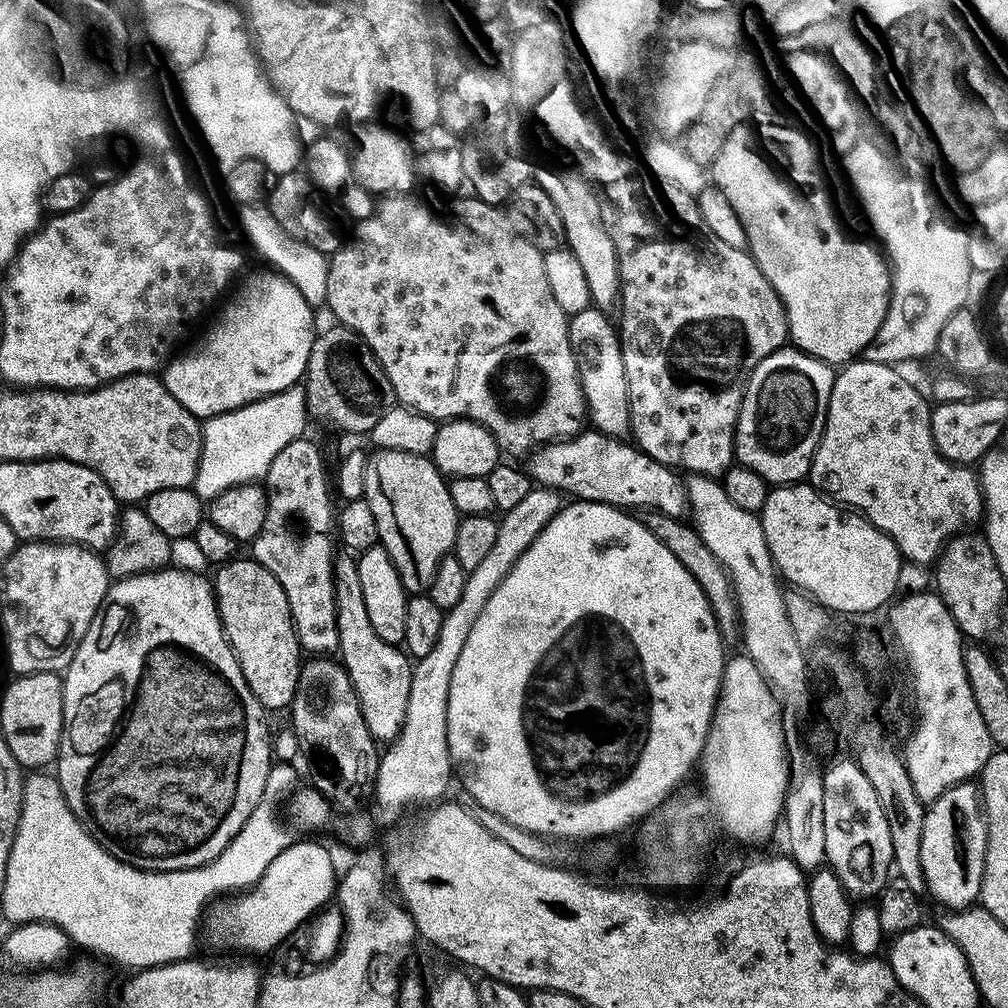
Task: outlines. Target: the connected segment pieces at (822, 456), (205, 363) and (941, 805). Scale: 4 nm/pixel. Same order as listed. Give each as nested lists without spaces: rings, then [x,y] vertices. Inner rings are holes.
[[[853,359],[835,373],[832,381],[832,389],[830,390],[830,402],[828,403],[826,422],[824,423],[824,429],[820,435],[816,452],[812,456],[812,465],[808,471],[806,480],[821,496],[863,516],[864,519],[869,520],[878,530],[882,530],[892,540],[896,541],[900,555],[907,563],[909,560],[912,564],[931,565],[936,557],[940,555],[940,551],[944,549],[945,544],[953,536],[965,531],[966,525],[964,523],[968,523],[968,526],[976,526],[981,523],[984,515],[984,493],[980,490],[980,477],[971,467],[952,463],[952,461],[946,459],[936,449],[936,443],[932,437],[932,408],[929,401],[918,391],[915,383],[911,379],[907,380],[900,373],[901,369],[899,367],[893,366],[883,359],[880,359],[881,361],[864,359]]]
[[[263,271],[253,276],[245,275],[244,285],[231,293],[232,301],[221,310],[220,317],[213,322],[204,341],[197,348],[190,349],[185,356],[173,355],[162,369],[166,390],[170,390],[170,394],[174,394],[174,398],[178,398],[178,402],[182,402],[182,406],[186,406],[186,410],[190,410],[194,417],[207,418],[233,412],[256,400],[263,400],[265,396],[272,396],[275,392],[295,388],[304,379],[314,339],[313,305],[308,304],[299,290],[279,272]]]
[[[975,783],[955,784],[950,790],[927,805],[922,822],[920,861],[927,895],[932,895],[944,910],[959,910],[973,907],[979,901],[982,874],[988,845],[988,822],[984,819],[978,788]]]

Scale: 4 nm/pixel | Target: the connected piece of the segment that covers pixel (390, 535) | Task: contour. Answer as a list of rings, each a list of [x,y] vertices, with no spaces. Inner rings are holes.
[[[381,448],[368,456],[362,498],[370,506],[374,519],[378,521],[379,547],[384,548],[386,554],[390,554],[402,578],[405,592],[409,594],[427,593],[428,588],[434,582],[434,574],[442,558],[449,555],[456,547],[456,527],[461,522],[461,517],[450,498],[448,480],[438,471],[427,455]]]

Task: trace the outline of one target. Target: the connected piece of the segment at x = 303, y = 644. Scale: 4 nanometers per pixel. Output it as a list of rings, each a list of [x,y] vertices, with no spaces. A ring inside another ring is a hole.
[[[301,438],[290,442],[290,446],[282,446],[282,450],[274,458],[274,462],[270,462],[268,472],[262,478],[262,487],[268,494],[268,505],[266,506],[266,522],[262,522],[262,530],[258,530],[255,540],[251,541],[250,552],[251,559],[257,560],[266,570],[270,570],[270,574],[274,574],[274,578],[278,578],[278,582],[282,586],[282,590],[286,590],[286,602],[290,606],[290,614],[292,615],[292,624],[296,627],[296,637],[300,640],[300,647],[308,654],[332,654],[339,649],[338,642],[338,626],[336,625],[336,595],[334,594],[334,574],[332,573],[332,565],[334,563],[334,551],[332,552],[332,540],[334,544],[334,508],[332,512],[332,496],[334,500],[334,488],[330,483],[330,468],[324,465],[324,456],[320,453],[320,448],[314,441],[309,438]]]

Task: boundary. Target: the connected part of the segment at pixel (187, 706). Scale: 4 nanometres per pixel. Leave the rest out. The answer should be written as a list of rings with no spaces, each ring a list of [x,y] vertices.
[[[169,566],[160,569],[158,572],[147,572],[146,574],[138,574],[137,576],[127,576],[125,580],[116,580],[109,587],[107,594],[104,595],[104,602],[100,611],[96,613],[96,617],[90,622],[90,630],[86,630],[86,634],[74,654],[74,658],[68,663],[68,667],[62,676],[64,682],[64,738],[60,741],[60,754],[58,757],[60,772],[58,771],[58,779],[60,788],[63,789],[64,797],[68,802],[68,808],[79,818],[81,824],[84,825],[84,829],[107,852],[114,854],[114,858],[118,858],[130,866],[141,868],[147,872],[177,872],[178,870],[201,868],[202,866],[206,866],[206,862],[218,858],[230,846],[230,842],[235,835],[246,826],[246,820],[250,818],[250,814],[253,813],[254,808],[258,806],[260,800],[263,798],[264,791],[267,790],[267,775],[270,774],[270,770],[274,765],[273,737],[270,734],[268,736],[268,724],[264,721],[266,710],[260,705],[258,698],[254,698],[250,686],[246,686],[246,678],[242,678],[242,670],[238,666],[236,655],[232,652],[232,647],[230,647],[228,640],[224,636],[224,627],[221,626],[220,615],[216,612],[216,593],[213,581],[209,577],[207,580],[206,577],[207,575],[187,571],[180,566]]]

